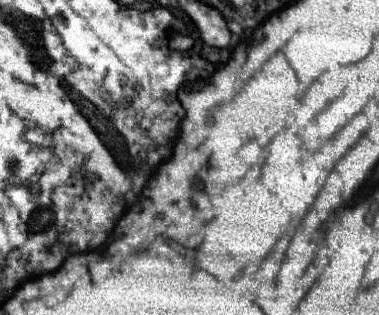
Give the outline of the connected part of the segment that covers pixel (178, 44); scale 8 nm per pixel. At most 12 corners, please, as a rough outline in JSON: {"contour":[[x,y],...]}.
{"contour":[[177,32],[169,38],[173,50],[189,50],[193,38]]}

